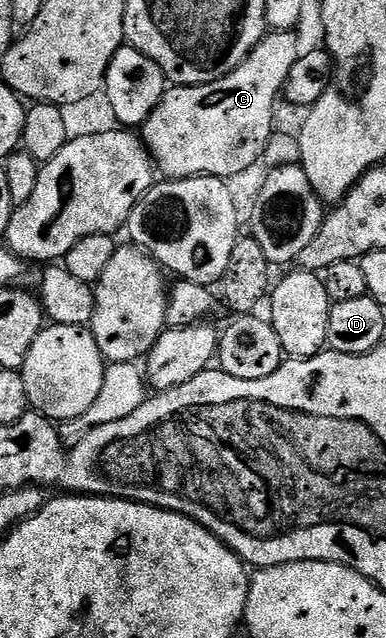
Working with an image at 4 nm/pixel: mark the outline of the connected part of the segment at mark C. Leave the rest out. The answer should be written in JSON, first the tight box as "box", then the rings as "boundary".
{"box":[139,31,299,180],"boundary":[[[266,31],[255,50],[251,50],[251,54],[247,54],[245,61],[235,70],[231,70],[231,74],[215,82],[173,86],[166,91],[139,132],[153,158],[156,171],[162,177],[171,180],[186,180],[192,176],[226,178],[252,169],[262,159],[268,140],[275,131],[273,103],[277,96],[279,100],[282,95],[287,74],[291,74],[291,66],[295,66],[299,55],[297,35],[296,31]]]}

